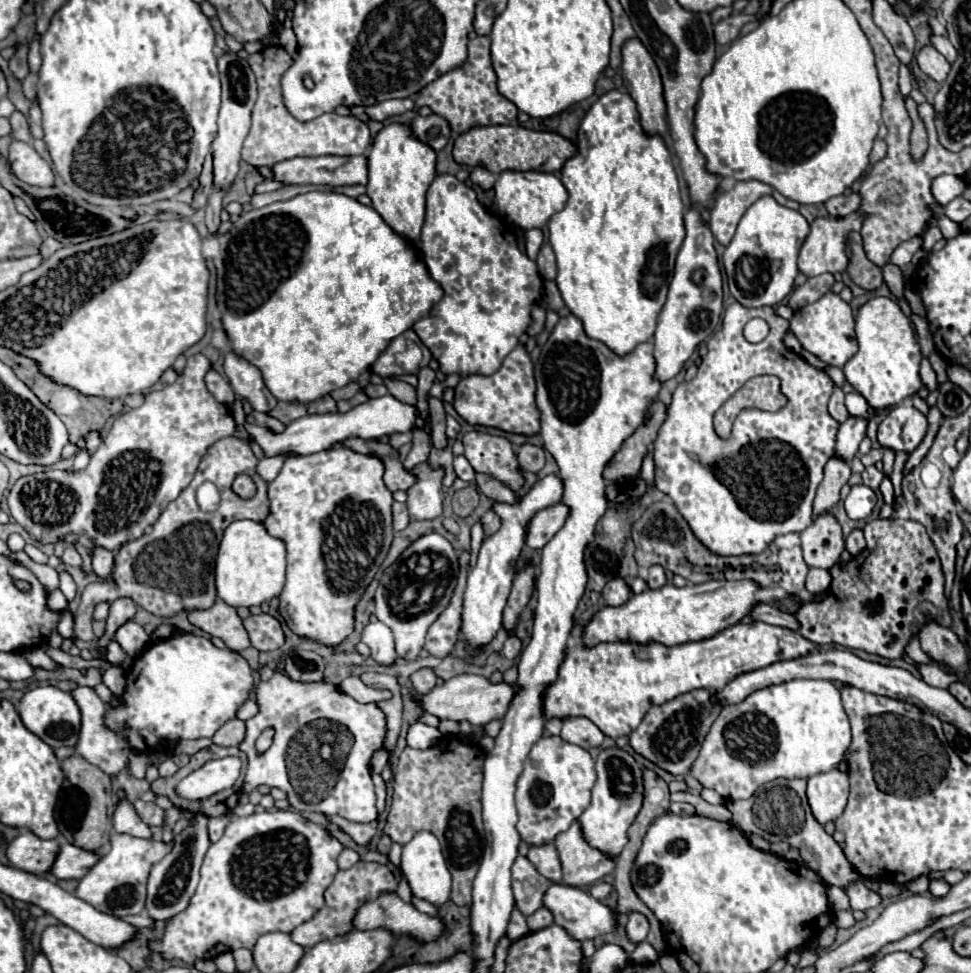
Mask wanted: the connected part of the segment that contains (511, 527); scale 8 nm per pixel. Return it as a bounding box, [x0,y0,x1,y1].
[462,474,564,652]

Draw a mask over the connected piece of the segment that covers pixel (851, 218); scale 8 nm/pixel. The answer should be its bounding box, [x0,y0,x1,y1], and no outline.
[798,212,866,278]

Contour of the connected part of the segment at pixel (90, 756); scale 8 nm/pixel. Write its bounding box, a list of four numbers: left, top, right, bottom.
[72,688,130,776]

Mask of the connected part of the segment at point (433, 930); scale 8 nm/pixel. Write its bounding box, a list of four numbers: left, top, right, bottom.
[352,892,444,942]

